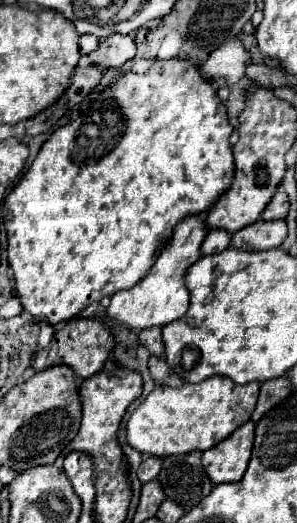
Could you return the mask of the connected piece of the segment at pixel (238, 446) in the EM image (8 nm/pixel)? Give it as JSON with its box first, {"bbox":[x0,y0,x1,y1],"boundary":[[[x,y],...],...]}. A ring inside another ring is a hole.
{"bbox":[203,420,255,484],"boundary":[[[249,420],[237,428],[233,436],[227,436],[221,444],[215,444],[203,452],[203,468],[213,484],[239,482],[243,478],[251,458],[253,432],[255,424]]]}

